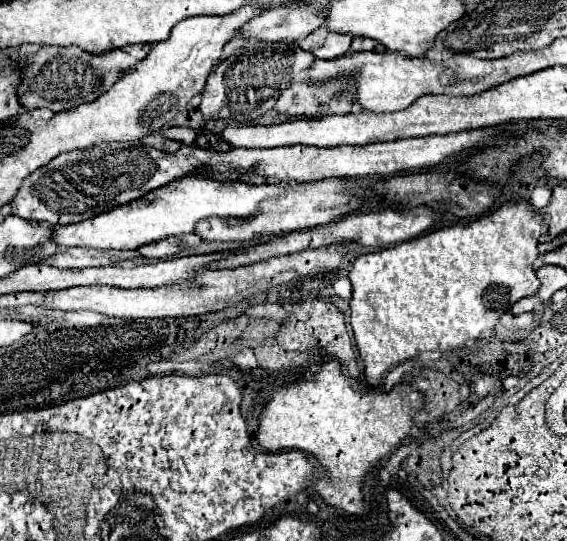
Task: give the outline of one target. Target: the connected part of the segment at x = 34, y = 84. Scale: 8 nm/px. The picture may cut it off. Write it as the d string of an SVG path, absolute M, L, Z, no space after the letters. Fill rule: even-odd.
M132 44L94 56L80 50L78 46L40 46L36 52L28 52L18 58L18 64L22 64L20 84L16 88L20 106L26 110L48 108L52 112L68 112L80 104L94 102L116 82L116 78L120 78L120 74L126 74L132 70L132 66L136 66L136 62L144 60L148 50L150 44Z

